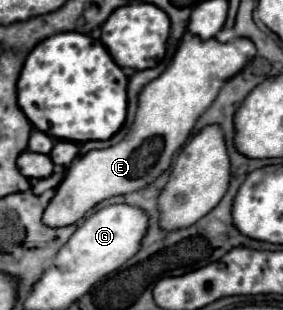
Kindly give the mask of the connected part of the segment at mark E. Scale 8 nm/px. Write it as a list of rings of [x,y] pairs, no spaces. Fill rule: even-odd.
[[[186,33],[166,71],[140,91],[136,119],[126,137],[114,147],[88,151],[66,169],[64,179],[56,187],[56,193],[42,215],[42,223],[52,229],[72,225],[100,201],[114,195],[134,193],[156,181],[168,169],[172,161],[170,157],[184,145],[196,119],[210,107],[226,79],[242,71],[254,55],[256,47],[250,39],[218,43],[216,39],[200,41]]]

